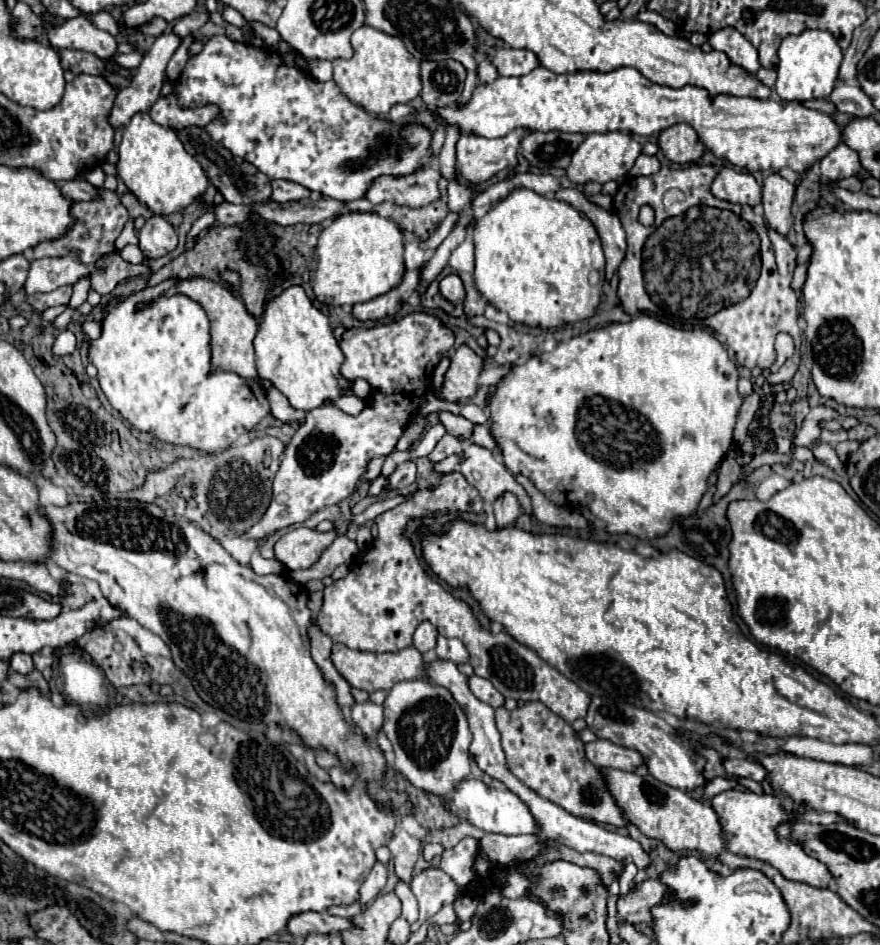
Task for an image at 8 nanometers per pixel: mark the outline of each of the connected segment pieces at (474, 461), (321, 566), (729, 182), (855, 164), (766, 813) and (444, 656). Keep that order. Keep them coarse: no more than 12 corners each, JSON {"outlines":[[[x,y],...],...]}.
{"outlines":[[[466,443],[462,457],[432,463],[436,473],[462,473],[484,501],[504,491],[532,515],[528,493],[490,449]],[[336,539],[306,571],[290,579],[304,585],[324,579],[350,563],[356,555],[352,539]],[[724,167],[712,183],[718,199],[760,205],[762,187],[748,171]],[[846,143],[822,161],[822,177],[838,181],[862,169],[860,157]],[[778,795],[712,799],[730,853],[826,889],[832,875],[778,825],[796,821]],[[438,637],[436,655],[456,665],[468,663],[460,639]]]}

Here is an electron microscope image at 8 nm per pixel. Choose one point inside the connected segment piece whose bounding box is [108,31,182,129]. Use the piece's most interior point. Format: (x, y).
(140, 95)

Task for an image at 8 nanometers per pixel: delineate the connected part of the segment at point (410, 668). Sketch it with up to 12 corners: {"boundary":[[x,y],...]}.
{"boundary":[[334,643],[332,661],[356,689],[390,691],[426,679],[416,647],[352,651]]}

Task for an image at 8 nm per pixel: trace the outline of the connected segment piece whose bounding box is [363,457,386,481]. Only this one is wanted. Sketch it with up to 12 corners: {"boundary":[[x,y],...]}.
{"boundary":[[383,458],[370,461],[363,479],[372,481],[381,474]]}

